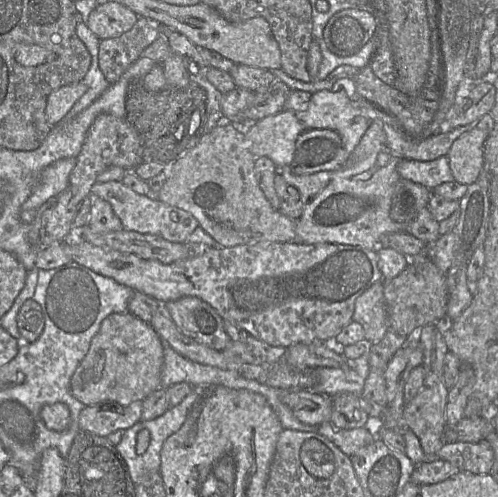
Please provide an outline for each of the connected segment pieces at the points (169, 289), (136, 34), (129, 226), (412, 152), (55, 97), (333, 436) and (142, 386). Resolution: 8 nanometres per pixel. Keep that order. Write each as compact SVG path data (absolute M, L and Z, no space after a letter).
M88 241L69 246L74 262L98 274L140 291L160 303L185 296L197 297L210 304L224 320L236 323L251 336L269 345L284 348L298 343L324 342L336 337L353 321L356 299L371 285L383 279L375 249L346 244L259 242L234 247L201 248L195 256L171 264L95 246Z
M139 17L135 25L121 36L100 40L98 64L107 81L116 83L162 33L161 26Z
M96 182L91 189L91 194L111 204L115 214L120 218L124 229L127 231L154 234L170 242L187 243L188 237L199 227L198 220L189 212L158 200L156 195L154 197L148 197L139 194L122 182Z
M364 98L352 100L370 121L381 121L386 135L386 144L393 155L400 159L432 161L447 155L452 143L463 133L476 128L479 120L450 131L439 131L426 138L412 138L400 127L394 116L386 113Z
M81 82L62 86L53 91L46 106L46 119L49 125L53 127L61 122L86 91L86 85Z
M331 421L317 426L317 433L332 441L349 457L375 441L374 436L365 428L340 429Z
M130 312L112 313L102 321L88 353L73 373L71 392L85 406L102 401L114 401L123 405L143 401L161 387L163 361L162 339L150 323Z

